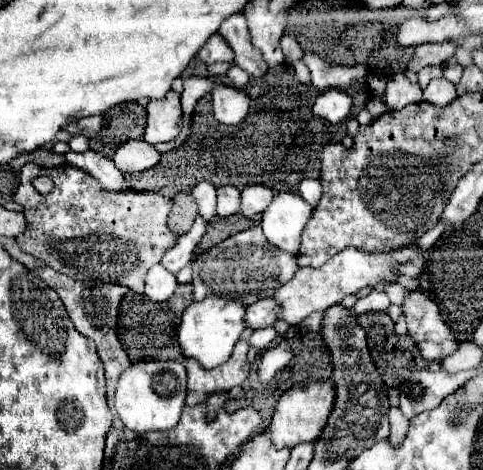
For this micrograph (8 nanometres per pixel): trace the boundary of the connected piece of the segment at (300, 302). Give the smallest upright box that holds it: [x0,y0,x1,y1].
[275,243,419,325]

